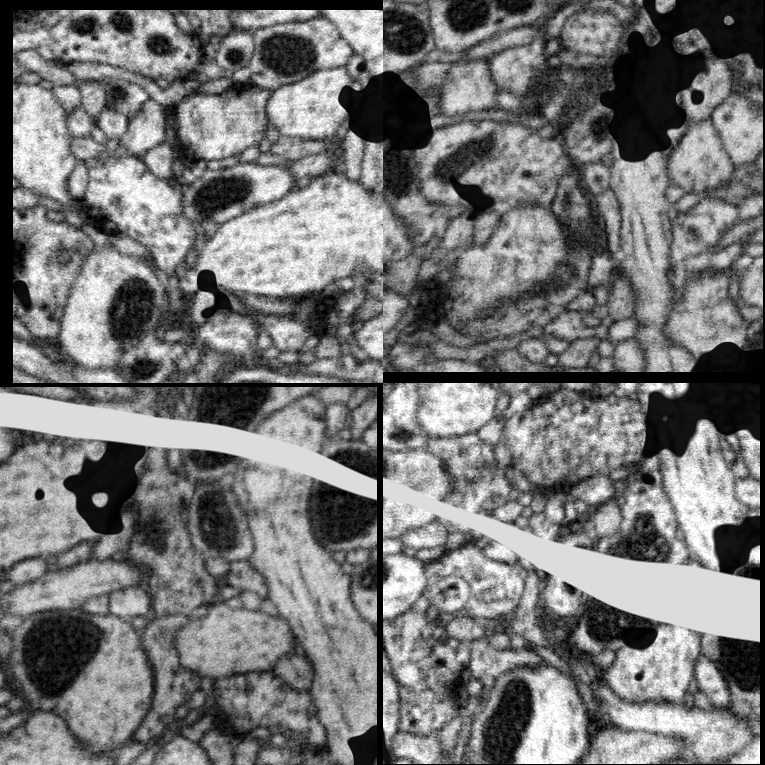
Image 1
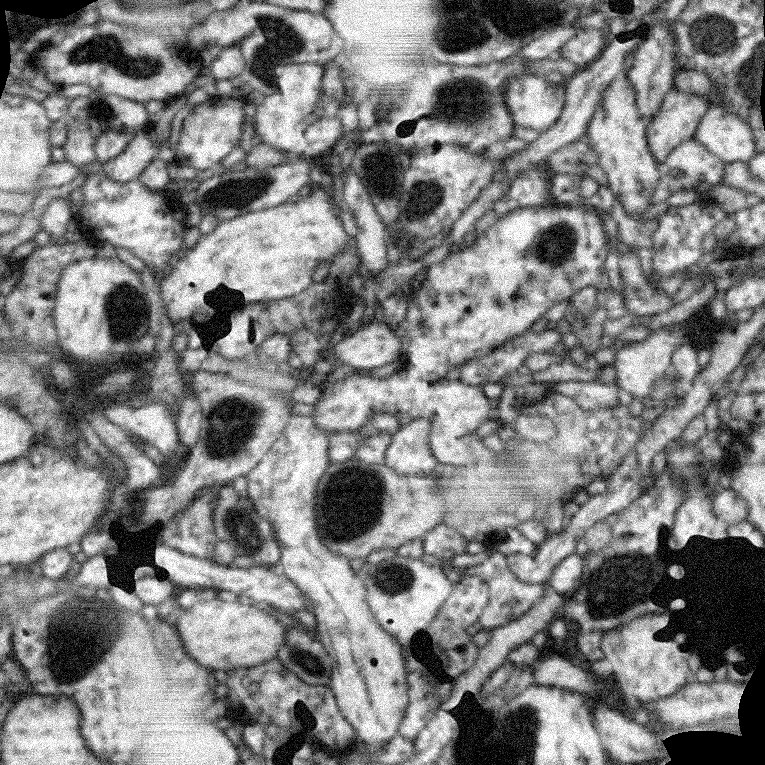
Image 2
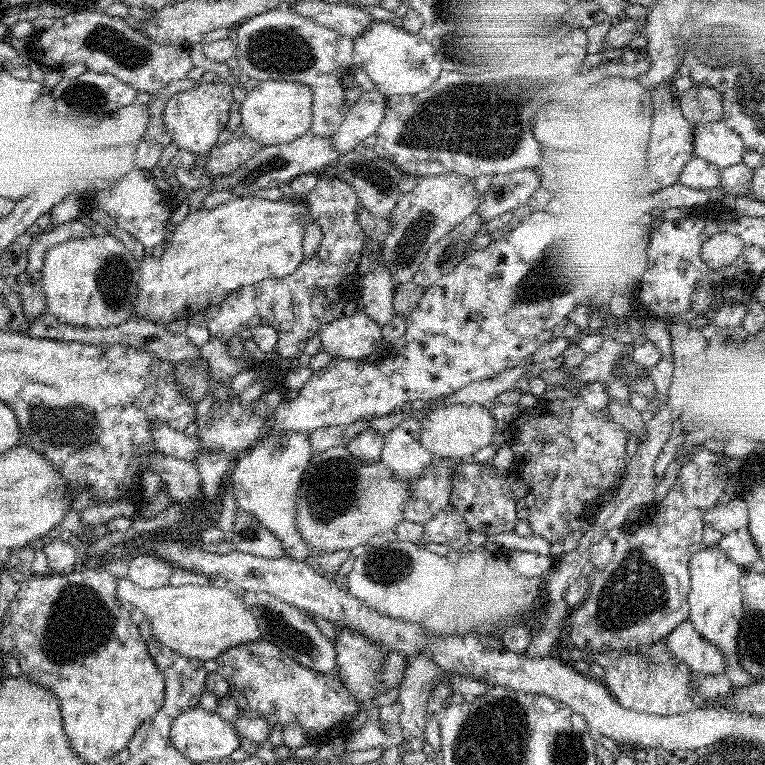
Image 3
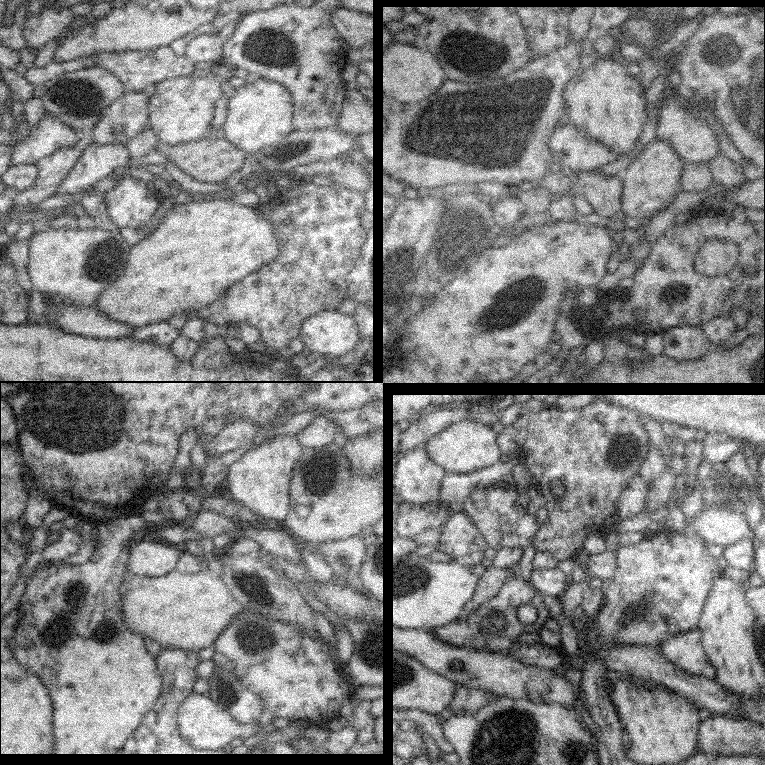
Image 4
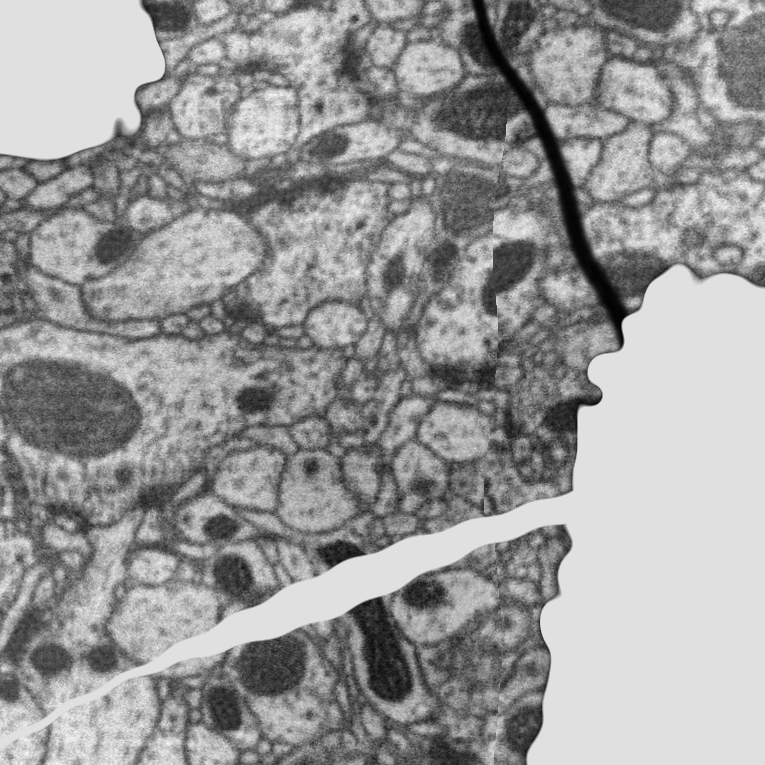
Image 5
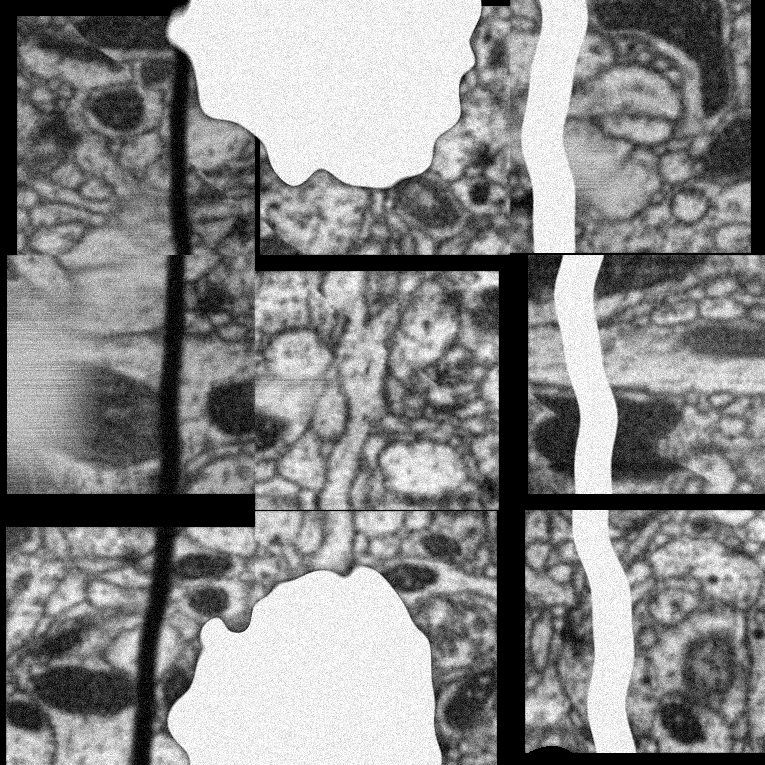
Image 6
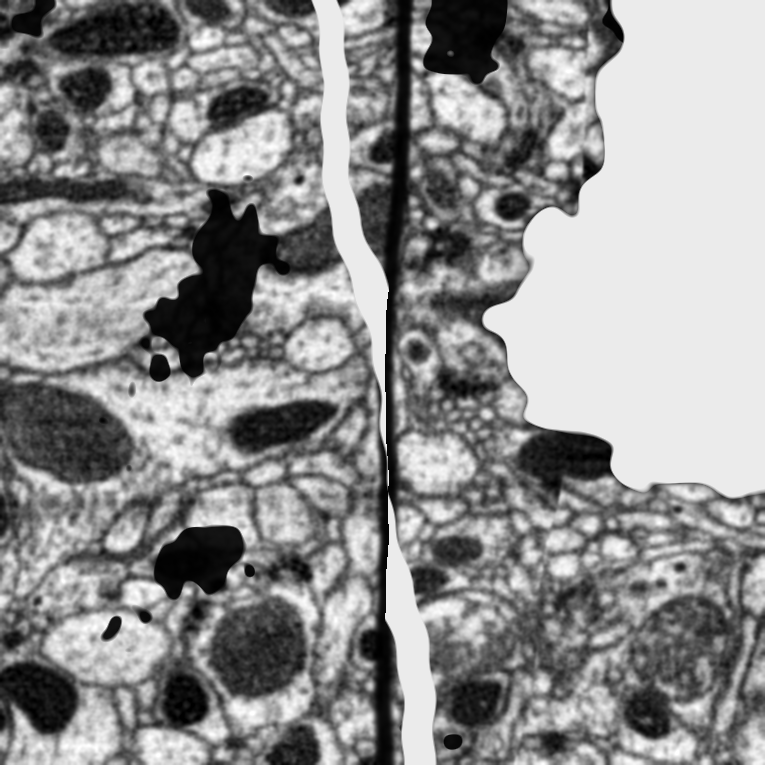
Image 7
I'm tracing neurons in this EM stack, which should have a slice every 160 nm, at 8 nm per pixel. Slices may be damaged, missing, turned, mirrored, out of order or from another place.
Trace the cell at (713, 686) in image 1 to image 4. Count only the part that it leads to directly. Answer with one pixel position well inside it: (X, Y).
(686, 651)

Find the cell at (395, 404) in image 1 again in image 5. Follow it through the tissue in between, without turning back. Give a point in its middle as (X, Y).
(422, 476)

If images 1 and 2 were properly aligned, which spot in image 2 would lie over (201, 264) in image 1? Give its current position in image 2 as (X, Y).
(194, 275)

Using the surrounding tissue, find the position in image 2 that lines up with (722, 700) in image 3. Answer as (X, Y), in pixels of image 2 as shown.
(715, 687)

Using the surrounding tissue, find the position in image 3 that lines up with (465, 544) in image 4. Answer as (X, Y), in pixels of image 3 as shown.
(455, 532)

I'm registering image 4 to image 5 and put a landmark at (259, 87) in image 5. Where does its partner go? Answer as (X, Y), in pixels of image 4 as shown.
(245, 84)

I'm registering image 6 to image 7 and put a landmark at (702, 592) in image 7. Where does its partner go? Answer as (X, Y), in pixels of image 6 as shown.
(729, 605)

